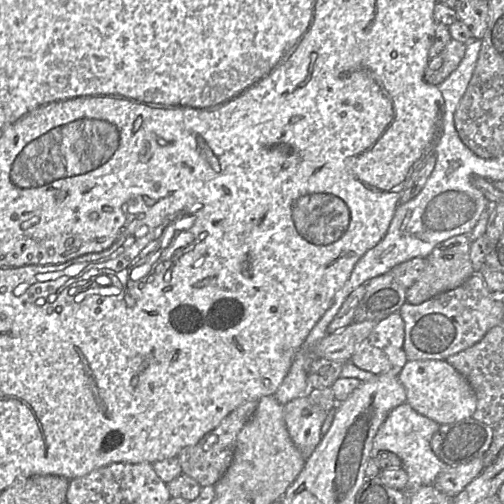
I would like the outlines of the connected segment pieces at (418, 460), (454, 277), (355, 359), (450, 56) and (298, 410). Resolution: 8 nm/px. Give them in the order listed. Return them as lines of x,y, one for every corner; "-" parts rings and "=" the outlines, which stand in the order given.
407,403
401,404
388,414
380,426
373,440
371,459
380,451
396,454
408,475
407,491
423,485
433,485
438,474
448,467
434,454
430,444
439,426
437,422
419,414
=
460,234
437,244
426,257
426,267
420,278
406,290
406,301
419,305
434,296
452,290
464,283
475,272
470,260
470,235
=
391,313
379,321
355,349
350,361
377,375
398,376
408,359
404,351
405,324
401,315
=
451,39
440,54
428,61
424,80
440,85
460,64
465,55
466,44
=
307,394
284,405
284,420
294,445
307,460
322,439
321,427
328,415

